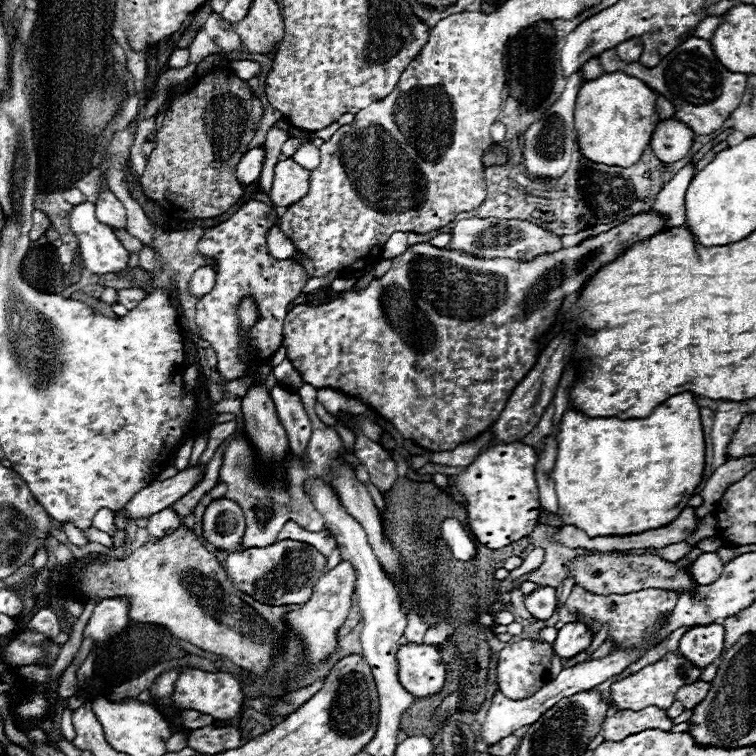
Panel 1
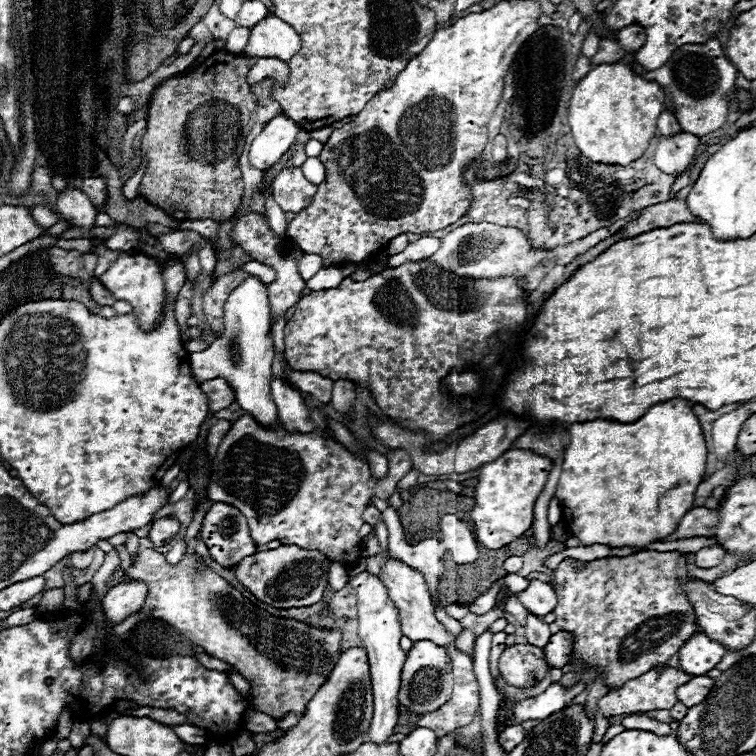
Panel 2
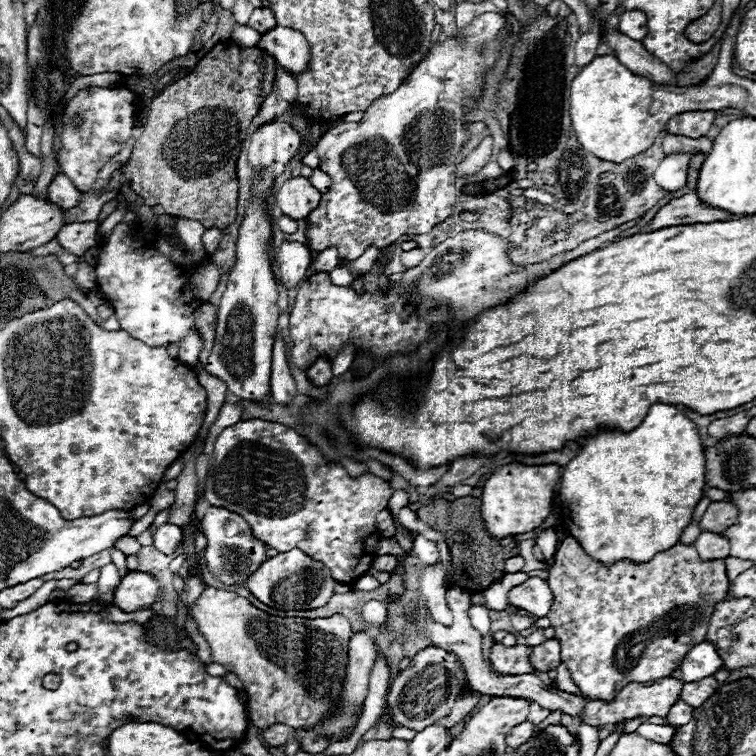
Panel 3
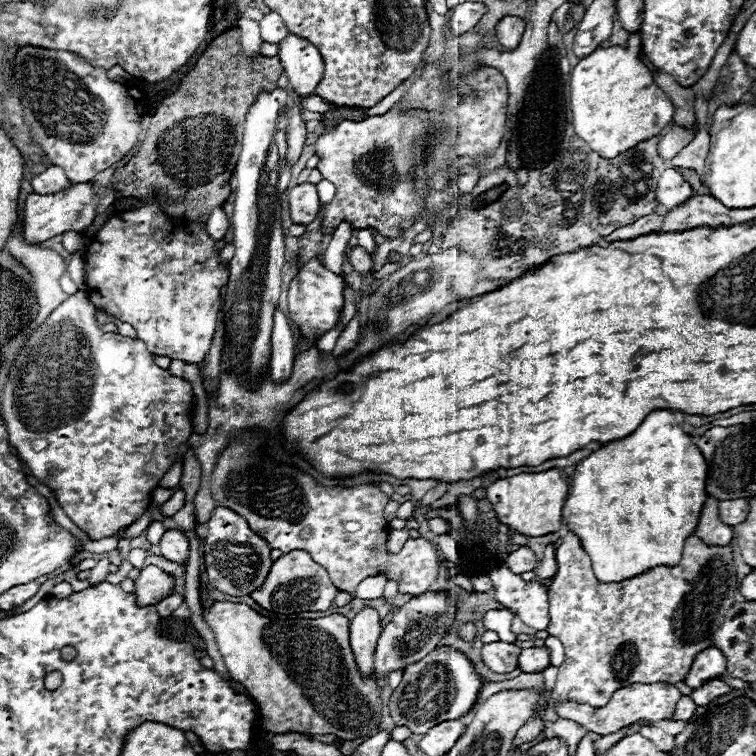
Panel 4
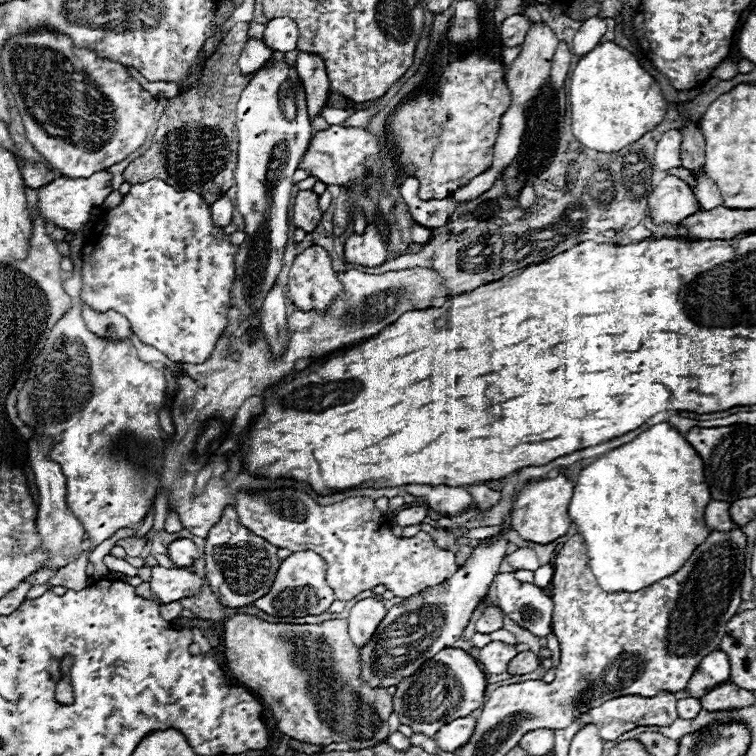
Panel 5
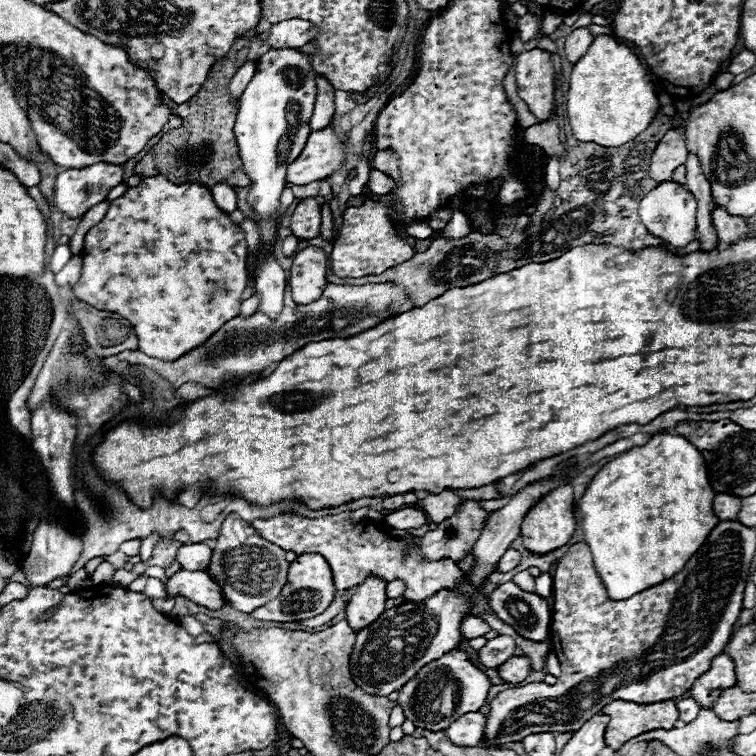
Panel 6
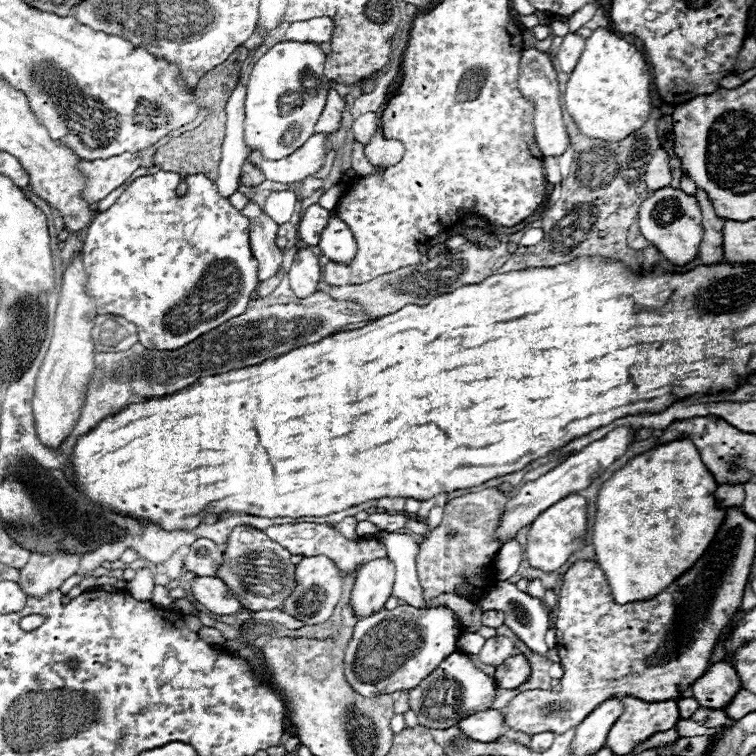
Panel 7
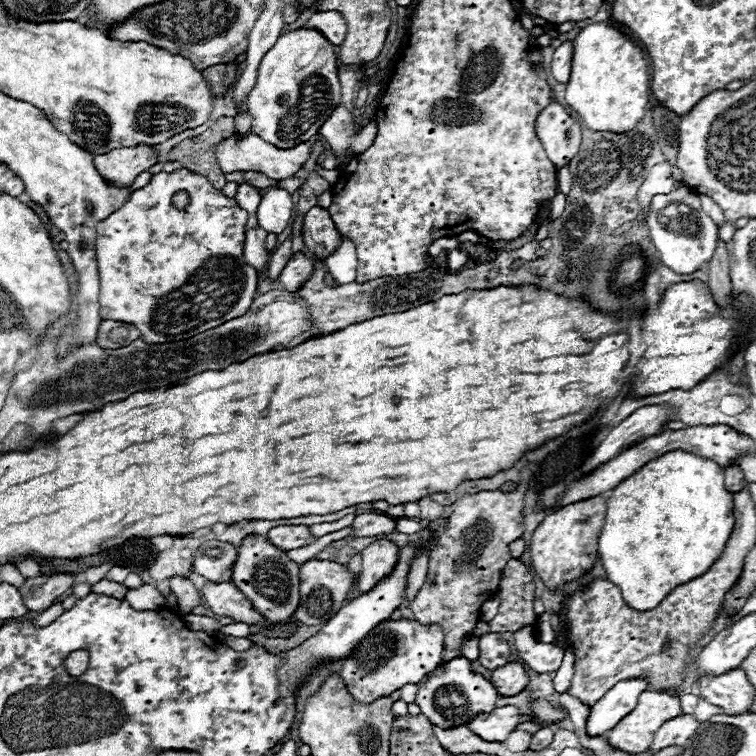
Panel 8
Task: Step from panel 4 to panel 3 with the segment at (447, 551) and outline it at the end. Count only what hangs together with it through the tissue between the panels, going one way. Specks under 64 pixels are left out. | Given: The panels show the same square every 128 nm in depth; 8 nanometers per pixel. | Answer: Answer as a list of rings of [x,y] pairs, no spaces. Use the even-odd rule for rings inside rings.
[[[408,506],[400,508],[400,512],[398,512],[398,520],[400,520],[400,524],[406,526],[408,530],[412,530],[412,532],[420,532],[422,536],[426,536],[426,540],[432,540],[432,542],[442,542],[442,540],[446,540],[442,532],[436,532],[436,530],[432,530],[426,522],[418,520],[416,514],[414,514]]]

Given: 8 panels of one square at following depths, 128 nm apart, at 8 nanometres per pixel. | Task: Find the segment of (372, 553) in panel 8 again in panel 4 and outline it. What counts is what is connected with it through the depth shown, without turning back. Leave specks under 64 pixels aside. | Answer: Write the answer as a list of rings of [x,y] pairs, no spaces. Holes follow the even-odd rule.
[[[366,606],[362,608],[352,620],[350,620],[350,646],[354,652],[354,658],[358,662],[358,668],[362,674],[370,676],[374,666],[374,650],[376,642],[382,630],[380,616],[374,608]]]

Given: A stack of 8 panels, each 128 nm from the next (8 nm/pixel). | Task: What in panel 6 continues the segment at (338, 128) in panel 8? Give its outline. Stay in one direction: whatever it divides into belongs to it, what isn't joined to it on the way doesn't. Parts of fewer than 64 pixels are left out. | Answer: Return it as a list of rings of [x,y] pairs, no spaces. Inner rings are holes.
[[[316,76],[316,84],[318,84],[318,94],[316,94],[316,106],[310,120],[310,128],[322,130],[330,126],[334,120],[334,88],[322,76]],[[376,150],[374,156],[372,156],[372,168],[382,170],[384,174],[388,174],[394,180],[400,178],[400,174],[398,174],[398,158],[396,158],[394,150]]]

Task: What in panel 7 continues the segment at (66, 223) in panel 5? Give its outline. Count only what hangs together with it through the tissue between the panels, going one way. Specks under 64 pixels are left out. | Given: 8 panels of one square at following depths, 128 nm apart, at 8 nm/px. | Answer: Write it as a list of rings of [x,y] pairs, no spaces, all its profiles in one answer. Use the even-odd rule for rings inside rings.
[[[120,154],[112,158],[98,158],[98,160],[82,160],[80,170],[88,176],[88,186],[84,198],[88,202],[98,202],[106,198],[112,190],[116,190],[122,182],[126,182],[134,170],[142,166],[138,154]]]

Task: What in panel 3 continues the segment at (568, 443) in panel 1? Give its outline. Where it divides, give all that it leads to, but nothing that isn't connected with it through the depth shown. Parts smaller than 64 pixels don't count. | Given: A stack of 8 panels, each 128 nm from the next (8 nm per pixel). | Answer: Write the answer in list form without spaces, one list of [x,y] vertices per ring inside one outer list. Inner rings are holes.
[[[652,404],[636,430],[628,434],[600,432],[588,438],[580,454],[568,462],[556,488],[562,520],[586,554],[604,566],[612,566],[618,560],[648,562],[656,554],[678,544],[684,528],[692,522],[692,512],[706,490],[704,472],[706,456],[696,424],[676,406]]]

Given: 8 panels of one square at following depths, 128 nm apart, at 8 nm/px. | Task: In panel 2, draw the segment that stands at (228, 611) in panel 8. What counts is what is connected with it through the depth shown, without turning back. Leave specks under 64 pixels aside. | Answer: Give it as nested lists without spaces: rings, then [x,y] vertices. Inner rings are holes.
[[[124,580],[110,588],[106,598],[102,600],[102,608],[106,612],[106,618],[112,624],[118,624],[126,620],[130,614],[138,612],[148,596],[148,588],[140,580]]]

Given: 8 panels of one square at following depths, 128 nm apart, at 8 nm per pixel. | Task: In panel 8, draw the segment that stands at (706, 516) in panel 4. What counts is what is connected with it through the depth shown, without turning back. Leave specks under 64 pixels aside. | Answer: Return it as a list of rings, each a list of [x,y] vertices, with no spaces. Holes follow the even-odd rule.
[[[740,466],[724,468],[724,484],[728,492],[738,492],[744,486],[744,472],[740,470]]]

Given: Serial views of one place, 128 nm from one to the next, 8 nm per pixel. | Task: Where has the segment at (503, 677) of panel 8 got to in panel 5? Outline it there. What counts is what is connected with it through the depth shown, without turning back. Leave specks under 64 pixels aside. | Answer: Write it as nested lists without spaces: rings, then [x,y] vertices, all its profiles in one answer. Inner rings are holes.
[[[520,652],[516,658],[512,658],[512,662],[508,662],[508,674],[512,676],[522,676],[528,672],[534,672],[540,666],[540,658],[532,652]]]

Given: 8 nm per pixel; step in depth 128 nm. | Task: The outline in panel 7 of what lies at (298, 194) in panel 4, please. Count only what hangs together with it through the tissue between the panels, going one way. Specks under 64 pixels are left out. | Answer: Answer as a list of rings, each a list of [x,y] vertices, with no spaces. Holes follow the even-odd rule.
[[[312,204],[308,206],[308,210],[302,216],[298,234],[302,238],[302,242],[306,246],[318,246],[320,244],[320,236],[324,232],[324,228],[328,226],[330,220],[330,212],[326,208],[322,208],[320,204]]]

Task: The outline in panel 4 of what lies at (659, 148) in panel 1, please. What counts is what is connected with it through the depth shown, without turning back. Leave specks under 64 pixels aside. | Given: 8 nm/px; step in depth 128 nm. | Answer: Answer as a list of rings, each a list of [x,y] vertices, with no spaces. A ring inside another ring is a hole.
[[[664,170],[662,178],[658,180],[658,190],[656,190],[656,202],[668,212],[676,206],[682,206],[688,202],[688,198],[694,196],[694,190],[690,184],[676,172],[676,170]]]

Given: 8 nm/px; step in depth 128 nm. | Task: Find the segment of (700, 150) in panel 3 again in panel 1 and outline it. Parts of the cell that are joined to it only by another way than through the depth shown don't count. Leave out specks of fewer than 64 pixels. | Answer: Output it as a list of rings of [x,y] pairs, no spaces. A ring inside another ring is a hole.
[[[658,96],[658,100],[656,100],[656,112],[658,112],[658,118],[660,120],[670,120],[670,118],[674,118],[674,106],[672,106],[672,102],[670,100],[666,100],[664,96]]]

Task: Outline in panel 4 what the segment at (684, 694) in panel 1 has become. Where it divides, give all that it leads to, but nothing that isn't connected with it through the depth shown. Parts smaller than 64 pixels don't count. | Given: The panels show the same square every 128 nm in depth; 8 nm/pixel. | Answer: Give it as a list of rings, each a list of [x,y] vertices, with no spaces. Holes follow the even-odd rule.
[[[714,678],[714,680],[706,682],[704,686],[700,686],[700,688],[692,690],[690,698],[692,698],[698,706],[706,706],[706,704],[710,704],[712,700],[716,700],[716,698],[720,698],[720,696],[724,696],[724,694],[732,692],[732,690],[734,690],[732,686],[728,686],[728,684],[726,684],[726,682],[722,682],[720,678]]]

